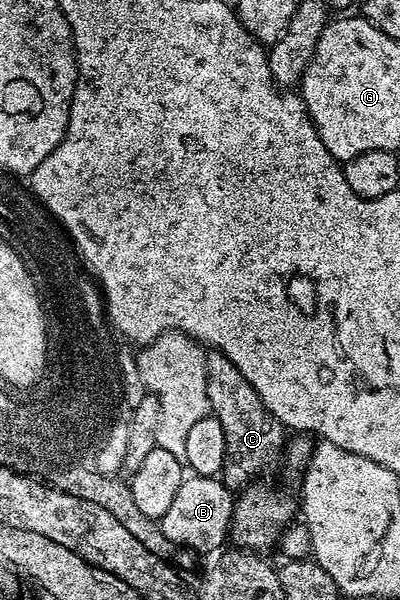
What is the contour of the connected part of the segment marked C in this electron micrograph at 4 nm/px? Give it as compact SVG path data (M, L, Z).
M214 349L206 356L206 392L210 402L210 411L215 419L220 421L220 429L224 429L224 465L220 478L231 492L238 493L249 488L257 475L262 475L274 462L279 462L284 451L284 428L280 420L272 417L260 401L260 393L244 381L244 373L228 361L221 351Z

